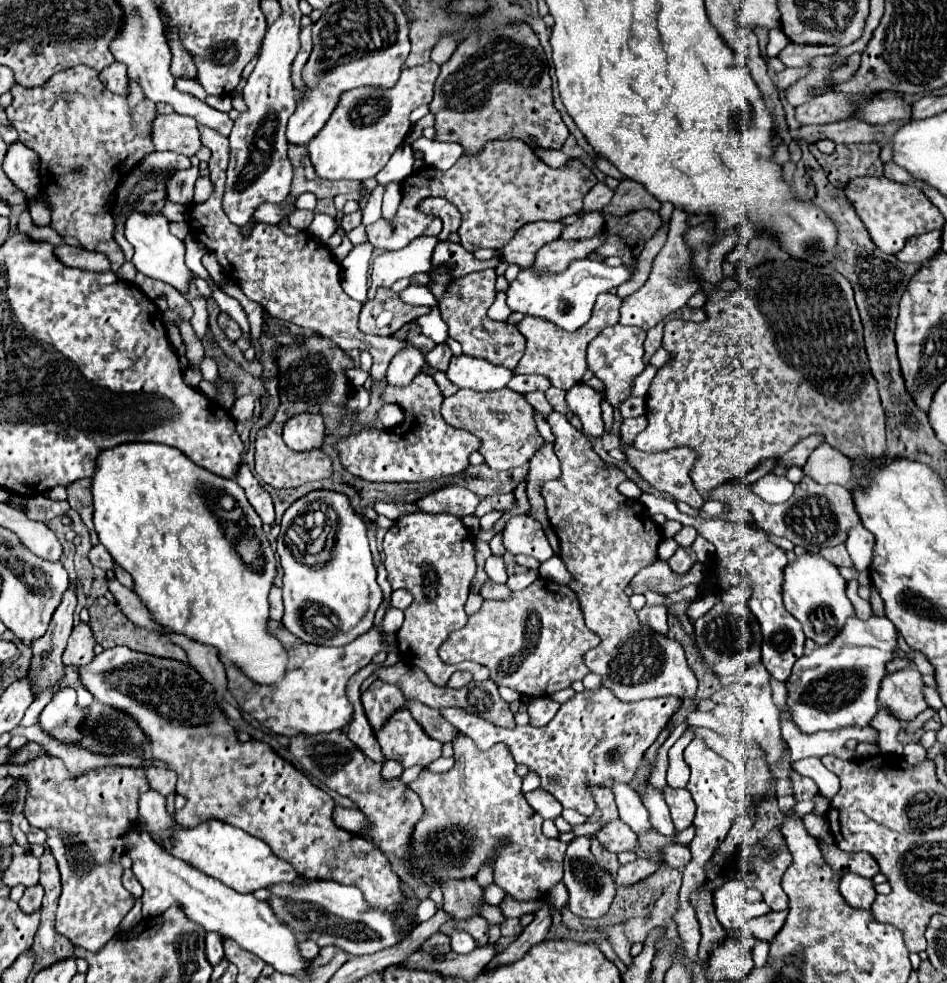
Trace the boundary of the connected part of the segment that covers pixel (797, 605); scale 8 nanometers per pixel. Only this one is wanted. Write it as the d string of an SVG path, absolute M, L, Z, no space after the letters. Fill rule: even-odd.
M816 554L798 556L794 564L788 564L784 570L784 604L786 610L802 624L806 638L824 646L834 640L846 620L854 616L854 608L846 598L846 580L840 576L838 568L828 560Z

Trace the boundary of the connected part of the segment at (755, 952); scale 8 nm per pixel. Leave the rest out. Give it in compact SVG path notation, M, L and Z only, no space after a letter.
M756 942L752 948L752 960L754 966L764 966L766 964L766 956L768 956L768 944L766 942Z

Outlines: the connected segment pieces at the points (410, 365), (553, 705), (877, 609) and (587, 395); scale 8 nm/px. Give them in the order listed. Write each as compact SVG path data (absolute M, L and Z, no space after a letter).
M408 342L408 350L404 350L404 354L398 354L388 368L388 376L386 382L390 386L408 386L414 376L422 370L424 366L424 356Z
M542 696L542 698L536 698L528 704L528 714L530 714L530 726L544 726L548 724L556 712L558 712L560 704Z
M873 584L870 585L870 590L870 603L872 611L875 615L884 616L884 604L882 602L882 599L880 598L880 595L878 594L878 591L876 590Z
M576 384L574 388L568 390L566 400L568 400L568 406L574 410L574 414L582 420L584 434L600 438L604 434L604 420L600 410L602 394L592 390L590 386Z

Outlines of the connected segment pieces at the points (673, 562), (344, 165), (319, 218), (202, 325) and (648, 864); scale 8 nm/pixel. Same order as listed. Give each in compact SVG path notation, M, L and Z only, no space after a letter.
M678 548L676 550L676 554L668 560L668 564L670 564L670 568L672 568L672 572L676 572L676 574L686 574L690 568L692 568L692 558L688 556L688 552L684 550L684 548Z
M434 62L416 68L402 68L402 74L392 88L360 86L344 92L326 126L308 144L316 174L322 178L374 178L388 164L394 150L404 142L412 126L412 110L432 100L438 68L440 66Z
M316 214L310 228L308 228L308 234L318 240L318 242L328 242L328 238L338 230L338 224L334 218L326 216L326 214Z
M200 296L198 300L192 300L194 306L194 316L190 318L190 324L198 336L198 340L204 338L206 328L208 328L208 312L206 312L206 300Z
M636 858L634 862L630 862L618 870L616 884L618 886L634 886L634 884L642 882L644 878L652 876L656 870L658 870L656 862L652 862L648 858Z

